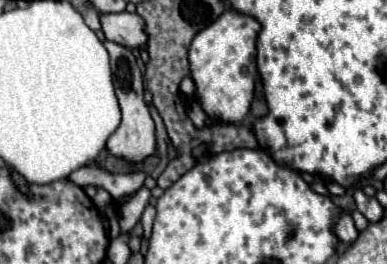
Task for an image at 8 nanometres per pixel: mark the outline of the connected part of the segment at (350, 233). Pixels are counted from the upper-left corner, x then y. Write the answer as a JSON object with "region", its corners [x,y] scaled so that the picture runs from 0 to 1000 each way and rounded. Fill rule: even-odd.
{"region":[[[881,795],[876,826],[871,826],[871,833],[866,833],[866,848],[860,848],[860,886],[866,886],[881,917],[891,917],[891,924],[907,924],[907,917],[917,917],[917,909],[922,909],[928,879],[922,879],[922,864],[917,864],[912,826],[907,826],[907,811],[902,811],[902,803]]]}

